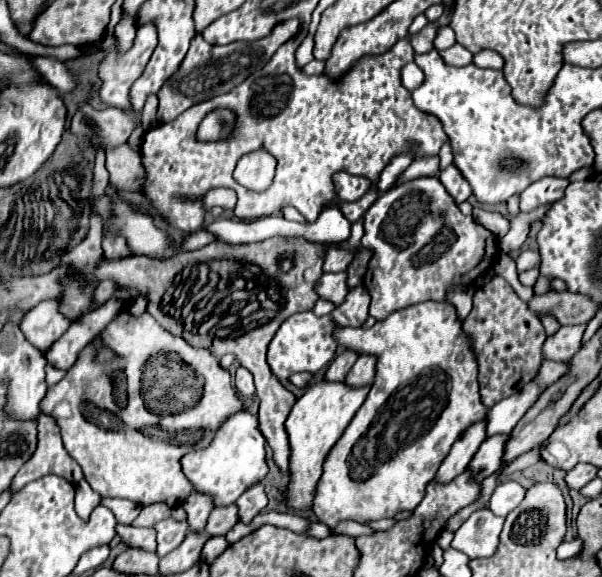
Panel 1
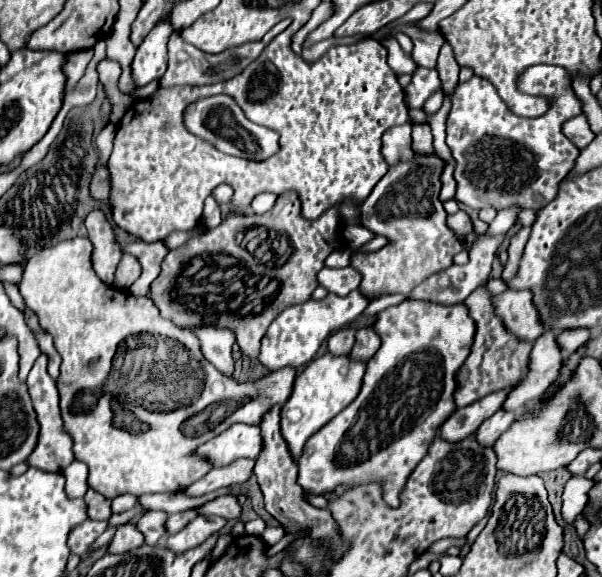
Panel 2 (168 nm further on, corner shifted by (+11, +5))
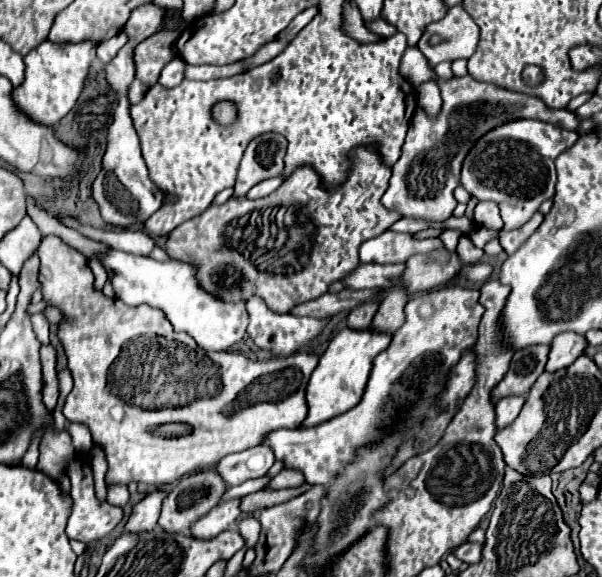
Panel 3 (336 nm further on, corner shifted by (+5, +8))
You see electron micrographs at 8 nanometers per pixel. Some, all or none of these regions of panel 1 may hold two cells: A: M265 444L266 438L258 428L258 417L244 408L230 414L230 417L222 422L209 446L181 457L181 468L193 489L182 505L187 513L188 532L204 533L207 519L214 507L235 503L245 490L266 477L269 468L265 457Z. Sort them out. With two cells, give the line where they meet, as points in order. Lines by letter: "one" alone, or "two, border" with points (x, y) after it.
A: two, border (193, 491), (204, 493), (214, 506)

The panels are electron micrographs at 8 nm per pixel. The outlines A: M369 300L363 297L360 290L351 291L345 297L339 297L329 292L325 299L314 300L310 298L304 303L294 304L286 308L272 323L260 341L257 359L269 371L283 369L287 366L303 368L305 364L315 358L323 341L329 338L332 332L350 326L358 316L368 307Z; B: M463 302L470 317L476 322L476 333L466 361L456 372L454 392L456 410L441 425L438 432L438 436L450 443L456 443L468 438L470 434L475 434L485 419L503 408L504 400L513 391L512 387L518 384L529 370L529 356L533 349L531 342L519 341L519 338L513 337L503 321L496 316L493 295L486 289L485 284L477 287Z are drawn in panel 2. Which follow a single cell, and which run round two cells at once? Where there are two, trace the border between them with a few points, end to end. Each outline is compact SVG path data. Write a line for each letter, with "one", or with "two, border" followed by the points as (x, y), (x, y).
A: one
B: two, border (511, 387), (489, 392), (456, 410)

